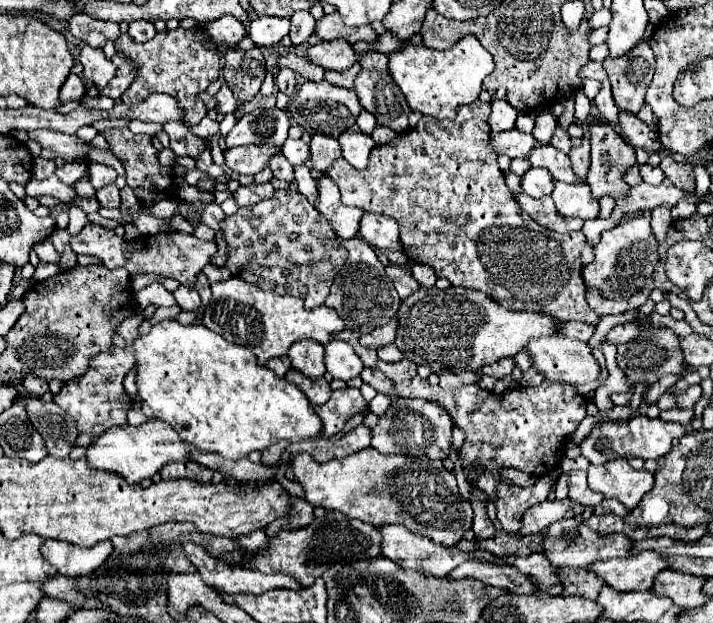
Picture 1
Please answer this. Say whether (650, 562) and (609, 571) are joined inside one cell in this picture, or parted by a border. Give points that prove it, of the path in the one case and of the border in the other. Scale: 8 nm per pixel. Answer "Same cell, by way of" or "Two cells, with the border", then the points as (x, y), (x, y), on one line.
Same cell, by way of (628, 564)

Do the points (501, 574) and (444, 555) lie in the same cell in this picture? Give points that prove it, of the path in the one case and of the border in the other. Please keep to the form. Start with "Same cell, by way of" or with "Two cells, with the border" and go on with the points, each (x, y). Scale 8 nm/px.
Two cells, with the border (448, 577), (456, 567), (473, 558), (498, 563), (502, 561)

